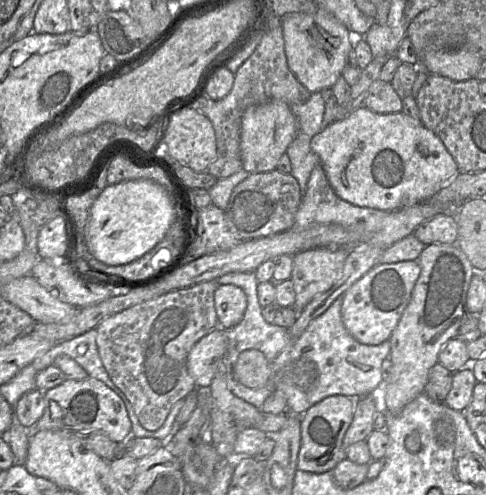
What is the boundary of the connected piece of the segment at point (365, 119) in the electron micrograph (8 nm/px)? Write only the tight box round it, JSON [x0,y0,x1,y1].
[310,106,460,211]

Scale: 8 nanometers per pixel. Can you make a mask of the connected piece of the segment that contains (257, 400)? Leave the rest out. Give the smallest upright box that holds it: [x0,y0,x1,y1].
[216,272,390,417]

